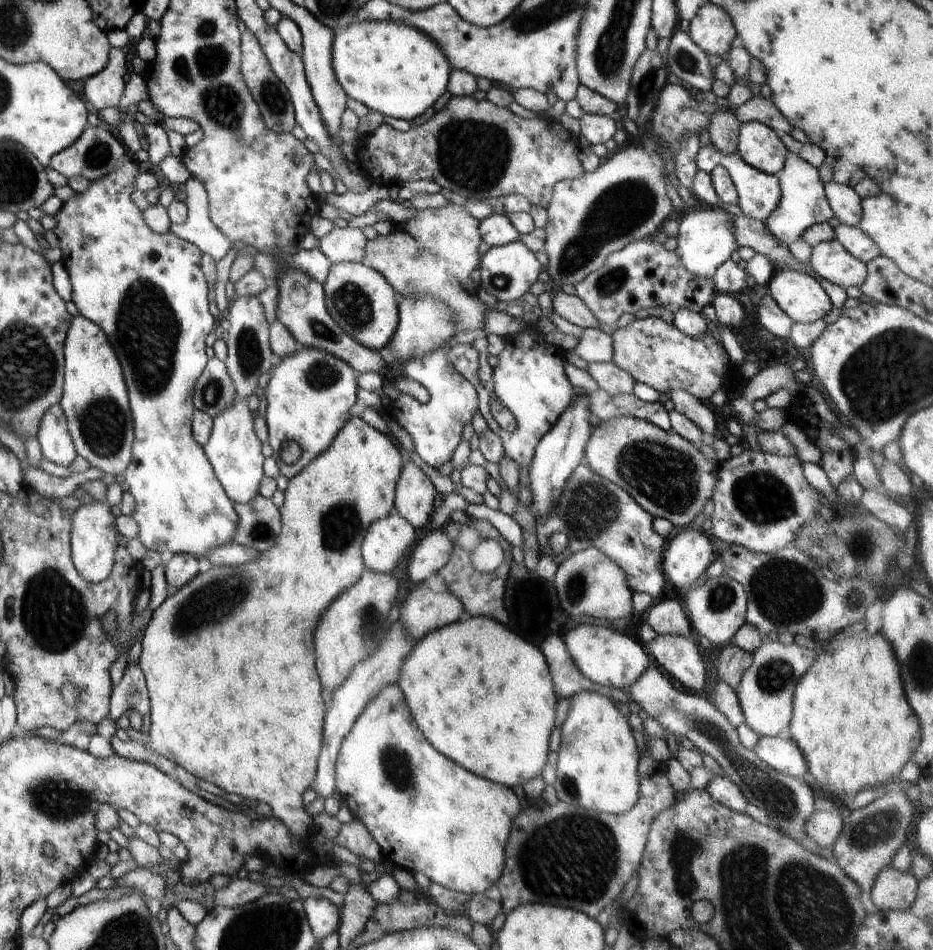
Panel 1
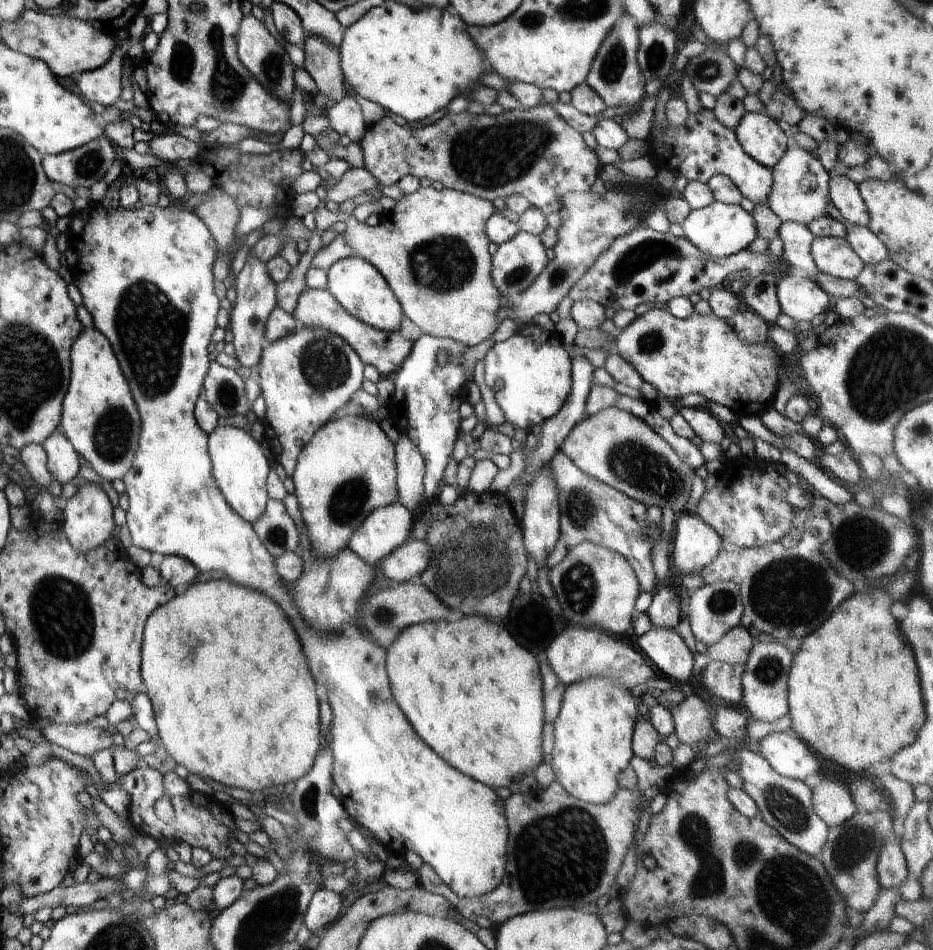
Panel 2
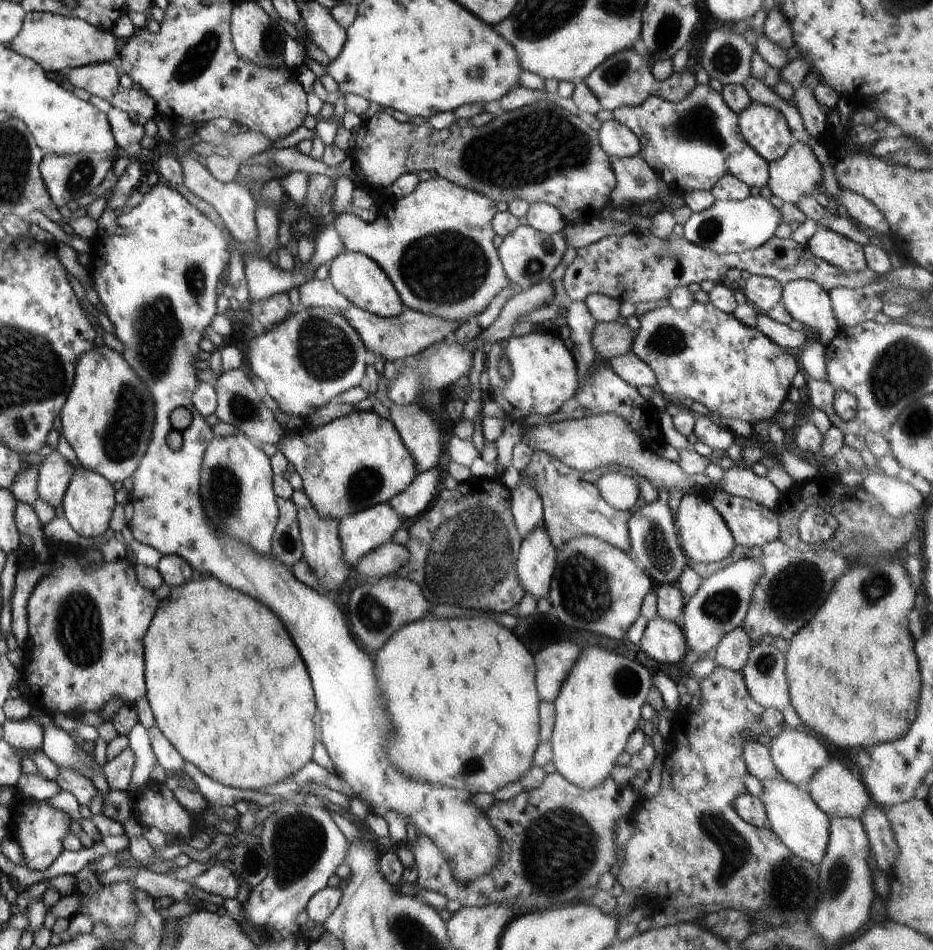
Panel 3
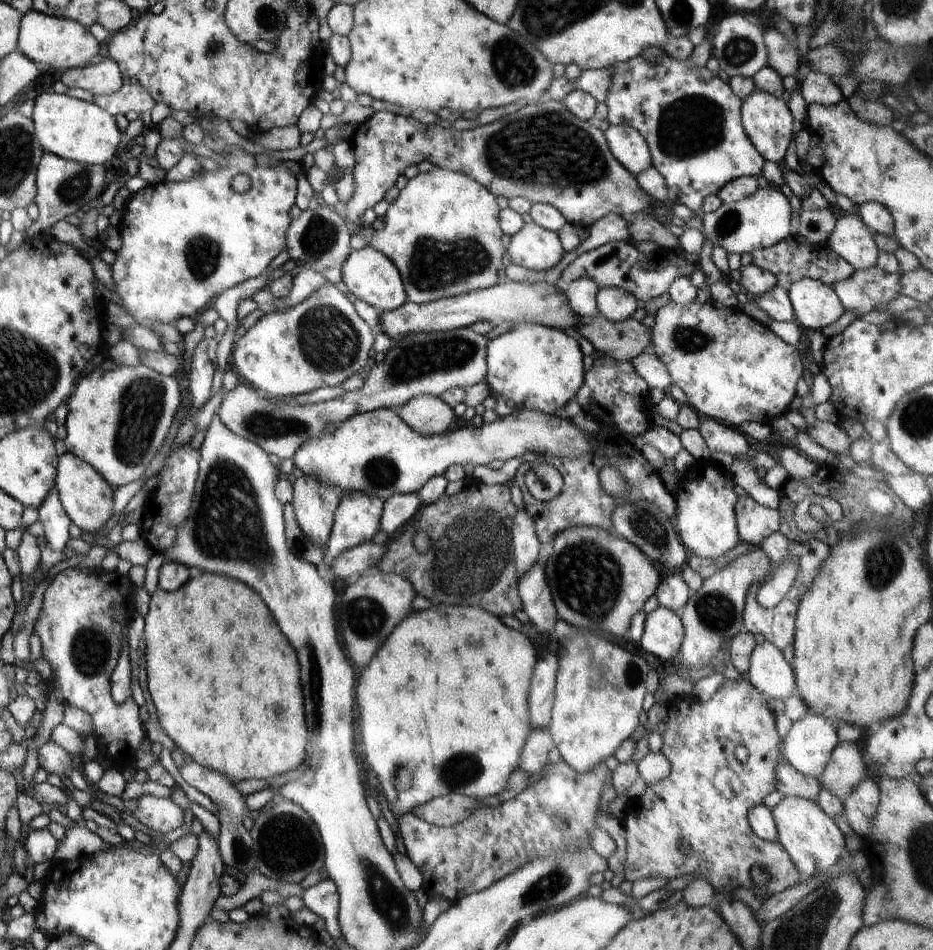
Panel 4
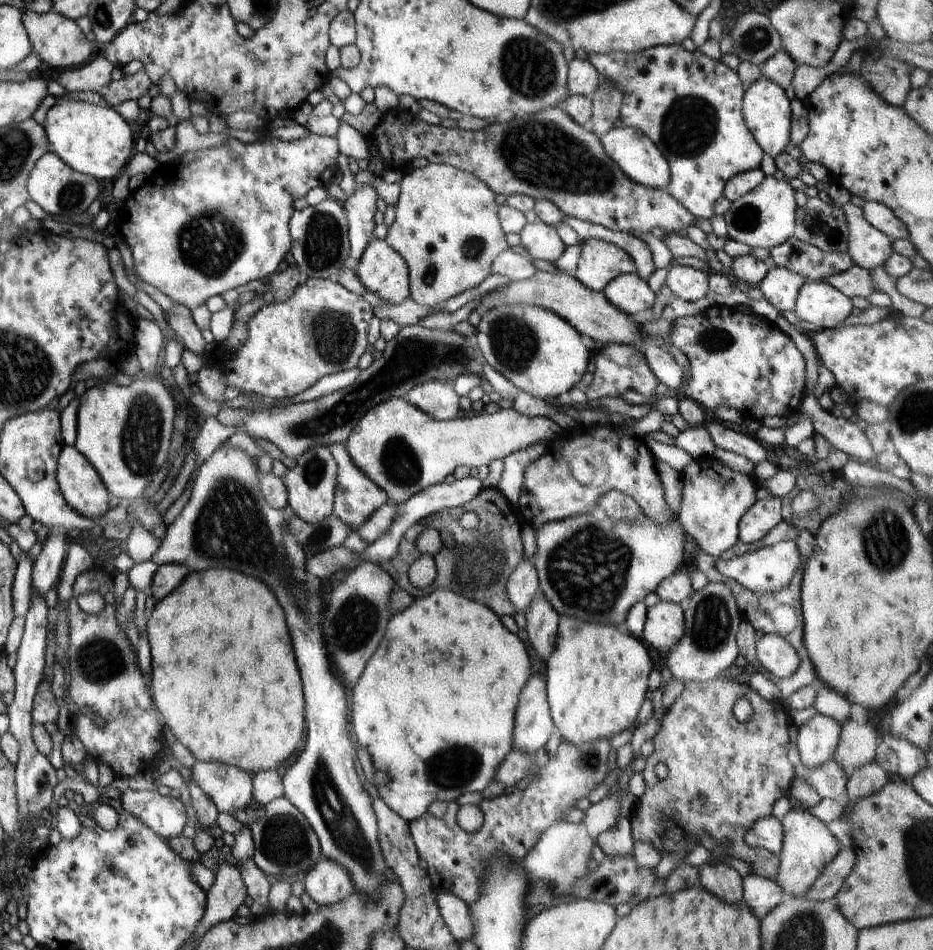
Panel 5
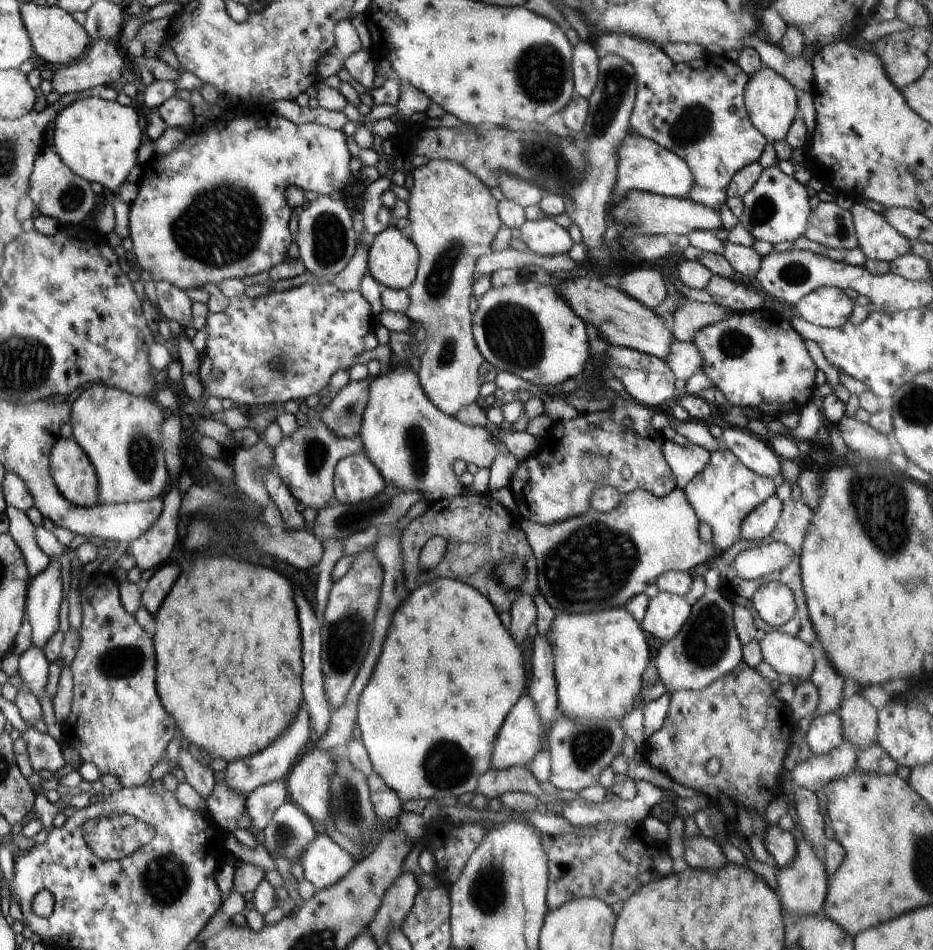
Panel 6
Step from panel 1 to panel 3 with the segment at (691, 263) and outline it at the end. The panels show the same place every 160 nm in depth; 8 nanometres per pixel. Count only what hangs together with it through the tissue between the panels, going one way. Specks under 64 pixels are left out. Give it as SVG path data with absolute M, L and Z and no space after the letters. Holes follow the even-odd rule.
M765 192L742 201L717 200L709 210L690 216L684 224L683 238L695 246L712 250L717 254L742 253L760 248L775 236L776 229L782 224L778 204Z

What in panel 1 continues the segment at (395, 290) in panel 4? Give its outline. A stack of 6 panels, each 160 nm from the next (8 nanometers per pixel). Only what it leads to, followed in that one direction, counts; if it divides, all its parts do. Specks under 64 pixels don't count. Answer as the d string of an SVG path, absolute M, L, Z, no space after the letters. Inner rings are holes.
M340 262L331 264L323 290L326 307L332 320L352 334L356 342L370 350L384 352L392 341L400 316L398 316L398 294L388 280L364 263Z

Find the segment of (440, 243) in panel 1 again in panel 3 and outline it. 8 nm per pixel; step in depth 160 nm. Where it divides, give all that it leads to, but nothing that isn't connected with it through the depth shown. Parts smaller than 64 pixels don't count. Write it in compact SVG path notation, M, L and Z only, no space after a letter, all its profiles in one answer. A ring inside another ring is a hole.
M438 176L419 181L408 196L387 199L378 208L378 218L372 224L363 222L354 214L341 214L337 216L334 228L345 251L364 254L384 270L405 307L458 322L461 326L476 321L504 288L511 288L493 243L492 220L497 212L497 203L490 198Z

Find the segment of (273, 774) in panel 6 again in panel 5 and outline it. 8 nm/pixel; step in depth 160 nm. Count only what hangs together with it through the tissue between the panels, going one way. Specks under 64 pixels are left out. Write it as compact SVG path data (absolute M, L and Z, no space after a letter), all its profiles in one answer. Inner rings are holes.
M196 761L191 768L190 785L201 788L218 812L234 815L237 810L255 806L253 776L232 765Z

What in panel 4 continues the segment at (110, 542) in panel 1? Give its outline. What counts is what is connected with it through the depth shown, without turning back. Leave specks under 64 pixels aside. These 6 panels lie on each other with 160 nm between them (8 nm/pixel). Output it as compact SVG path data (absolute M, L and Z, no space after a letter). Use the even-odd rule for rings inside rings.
M71 452L60 454L56 471L54 487L69 520L81 531L98 533L113 516L114 492L109 483L92 466Z

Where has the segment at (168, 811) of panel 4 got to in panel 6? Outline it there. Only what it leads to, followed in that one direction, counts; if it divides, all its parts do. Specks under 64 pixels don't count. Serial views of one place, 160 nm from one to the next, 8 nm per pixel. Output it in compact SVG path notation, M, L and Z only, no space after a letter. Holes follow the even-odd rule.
M112 815L90 820L82 830L86 844L98 858L118 860L147 845L156 828L132 815Z

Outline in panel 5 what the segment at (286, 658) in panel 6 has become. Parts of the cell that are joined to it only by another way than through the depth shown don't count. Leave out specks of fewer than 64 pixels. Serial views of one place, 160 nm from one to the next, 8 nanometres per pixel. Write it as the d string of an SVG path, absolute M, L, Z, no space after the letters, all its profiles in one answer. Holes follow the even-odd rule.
M206 570L206 572L189 573L182 586L172 592L168 598L160 599L153 611L147 616L147 639L152 650L151 683L149 690L151 699L157 711L163 718L163 724L170 728L170 732L178 742L182 743L194 755L197 761L203 763L219 762L235 766L244 772L257 773L260 771L280 768L290 756L298 752L298 746L304 736L305 698L302 696L302 682L298 674L298 666L294 660L294 652L290 646L288 628L284 622L284 612L276 602L274 594L256 578L244 576L240 572L230 570Z

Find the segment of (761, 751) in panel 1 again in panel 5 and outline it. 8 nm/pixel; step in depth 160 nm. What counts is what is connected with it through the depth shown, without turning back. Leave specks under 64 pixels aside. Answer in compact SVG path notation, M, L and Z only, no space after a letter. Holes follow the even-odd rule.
M817 713L796 728L798 754L800 762L805 767L815 769L832 760L839 746L839 736L842 730L839 722Z

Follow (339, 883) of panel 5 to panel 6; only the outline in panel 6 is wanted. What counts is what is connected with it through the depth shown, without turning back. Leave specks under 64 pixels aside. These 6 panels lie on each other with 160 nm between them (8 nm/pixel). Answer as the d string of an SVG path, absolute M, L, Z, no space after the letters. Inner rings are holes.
M317 834L317 837L307 846L300 858L306 880L314 884L316 890L327 889L341 878L344 878L353 868L356 860L342 849L328 835Z

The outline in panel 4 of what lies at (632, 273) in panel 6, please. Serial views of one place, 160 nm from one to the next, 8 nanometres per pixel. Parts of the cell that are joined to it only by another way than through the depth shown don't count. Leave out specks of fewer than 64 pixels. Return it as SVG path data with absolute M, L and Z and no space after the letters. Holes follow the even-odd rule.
M615 287L600 289L597 293L597 311L608 321L624 321L637 310L637 299Z

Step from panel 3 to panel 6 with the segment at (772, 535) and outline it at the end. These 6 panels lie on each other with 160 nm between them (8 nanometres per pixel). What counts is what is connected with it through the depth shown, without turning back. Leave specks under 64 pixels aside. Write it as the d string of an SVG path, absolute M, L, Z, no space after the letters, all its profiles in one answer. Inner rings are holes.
M775 494L759 504L746 518L743 518L740 539L754 542L770 536L778 524L782 509L783 502Z

